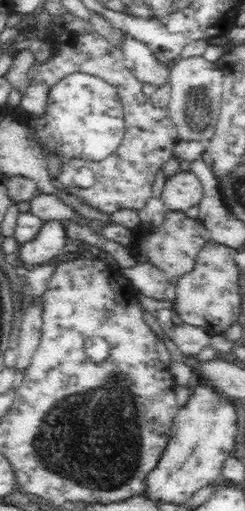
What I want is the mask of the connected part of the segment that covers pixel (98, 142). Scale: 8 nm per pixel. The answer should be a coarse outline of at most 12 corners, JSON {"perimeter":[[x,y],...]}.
{"perimeter":[[76,72],[28,119],[63,158],[101,160],[123,142],[118,88]]}

